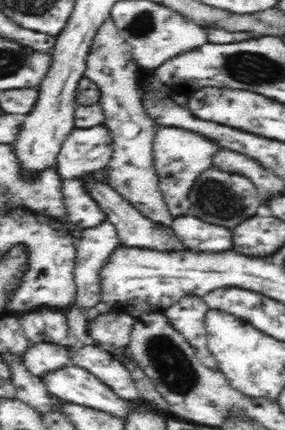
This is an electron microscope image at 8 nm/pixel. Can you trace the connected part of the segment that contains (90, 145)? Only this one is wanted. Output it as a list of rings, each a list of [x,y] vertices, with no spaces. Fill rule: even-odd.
[[[104,124],[73,129],[61,146],[54,168],[65,182],[105,169],[113,157],[113,138]]]

